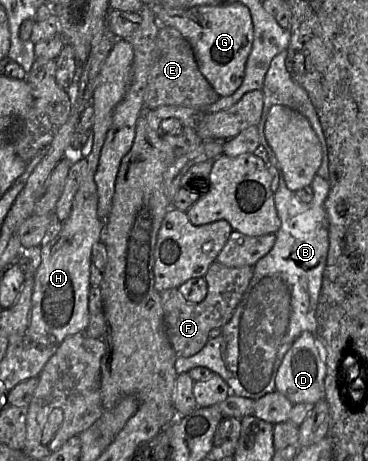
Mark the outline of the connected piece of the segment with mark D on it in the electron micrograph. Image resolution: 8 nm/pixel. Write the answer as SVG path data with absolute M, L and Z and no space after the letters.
M304 331L294 341L285 354L276 375L276 390L286 396L293 404L315 405L325 399L325 353L316 336Z

